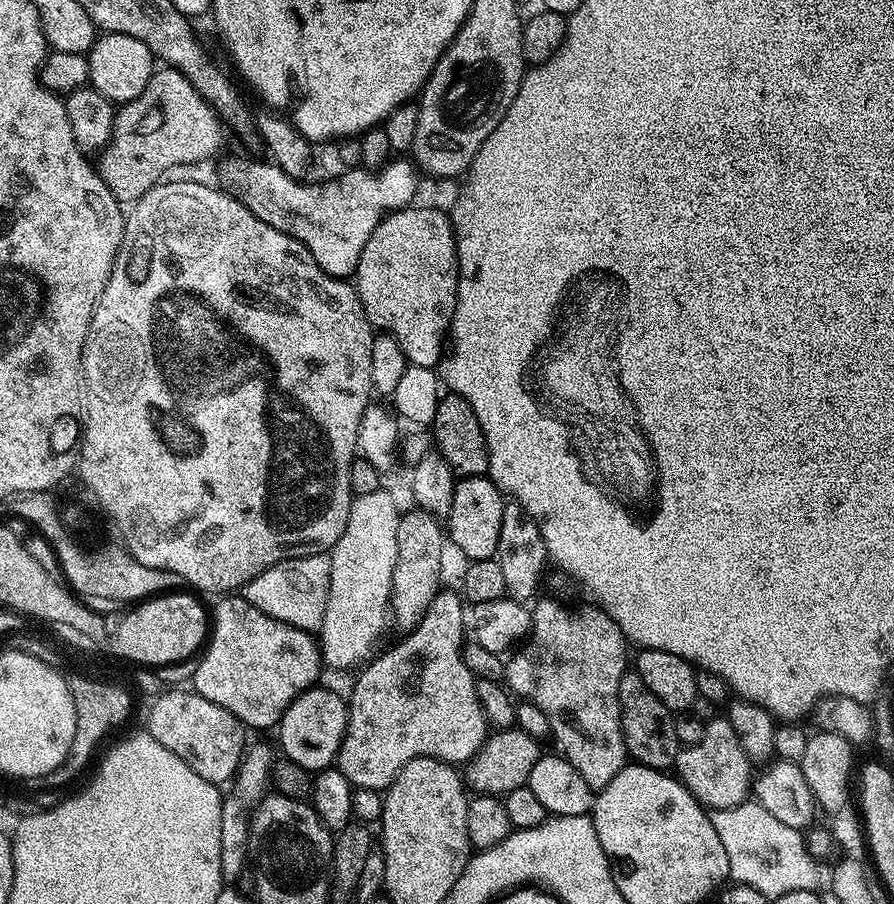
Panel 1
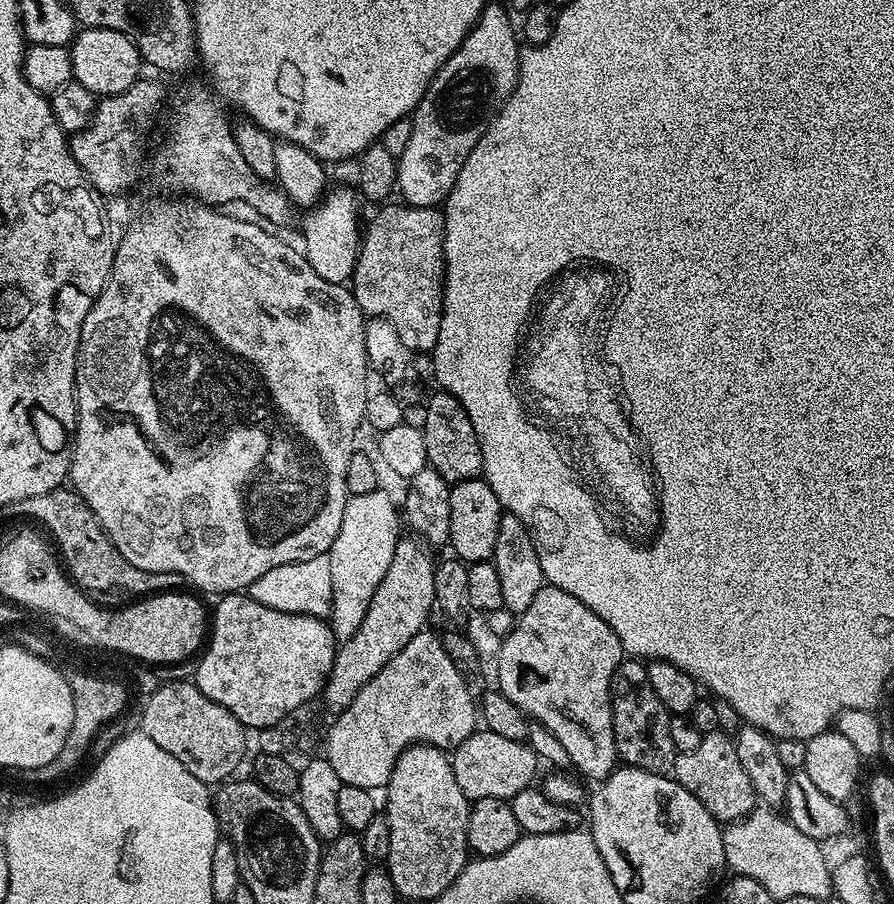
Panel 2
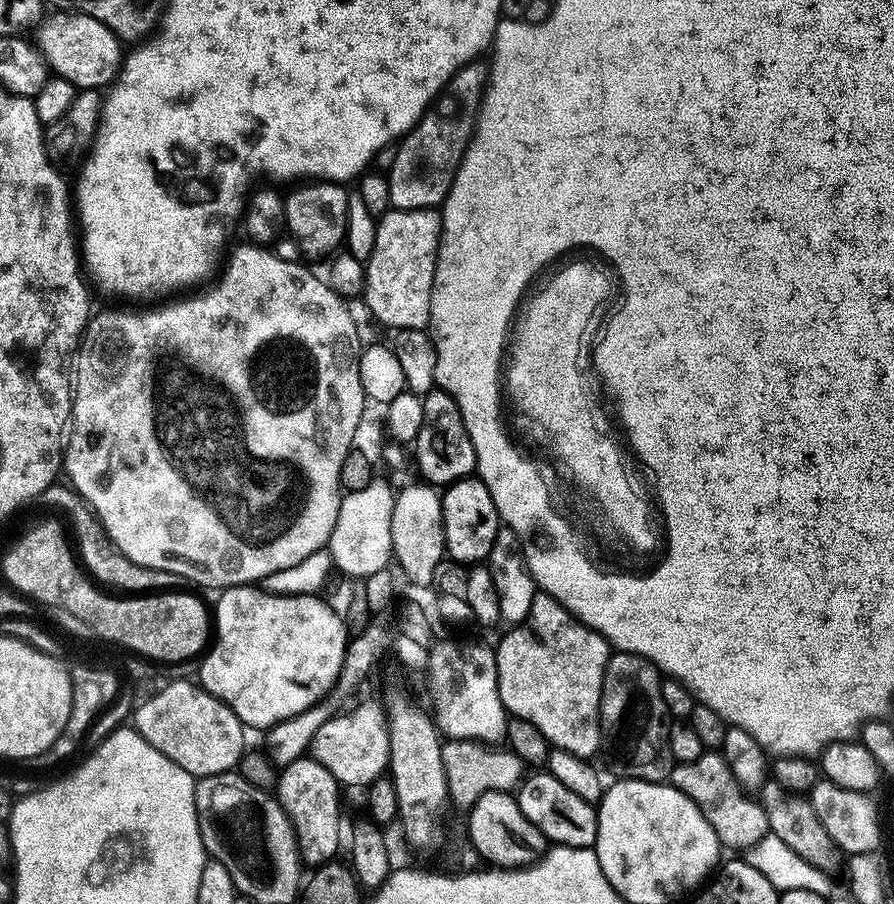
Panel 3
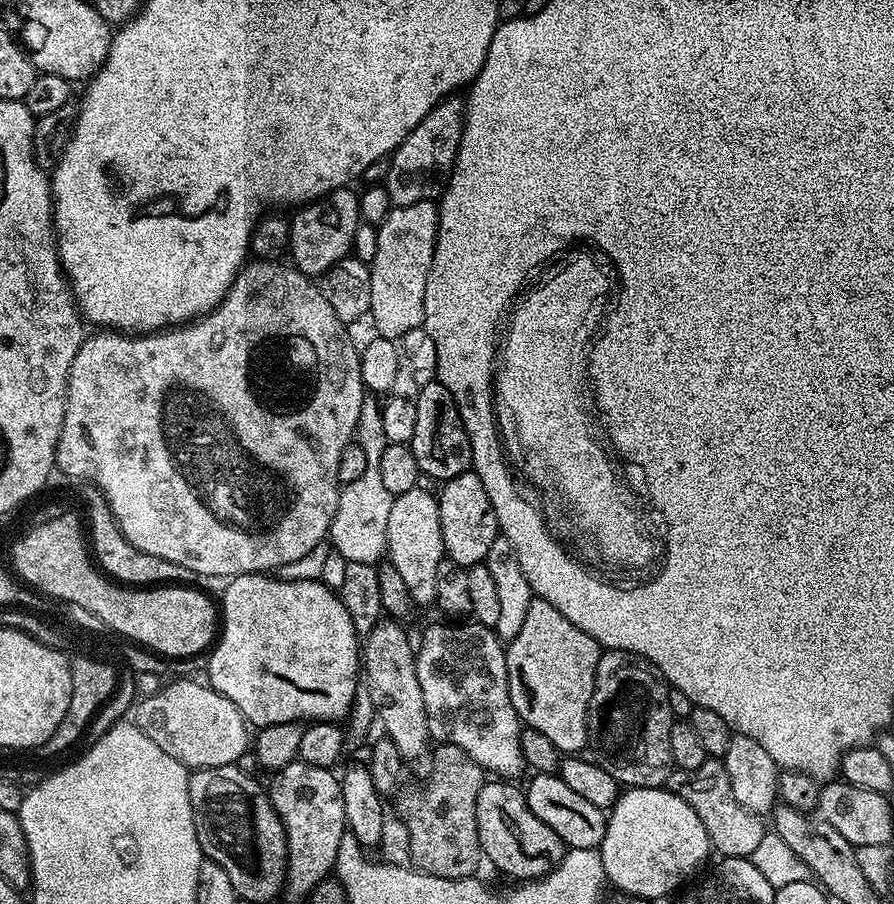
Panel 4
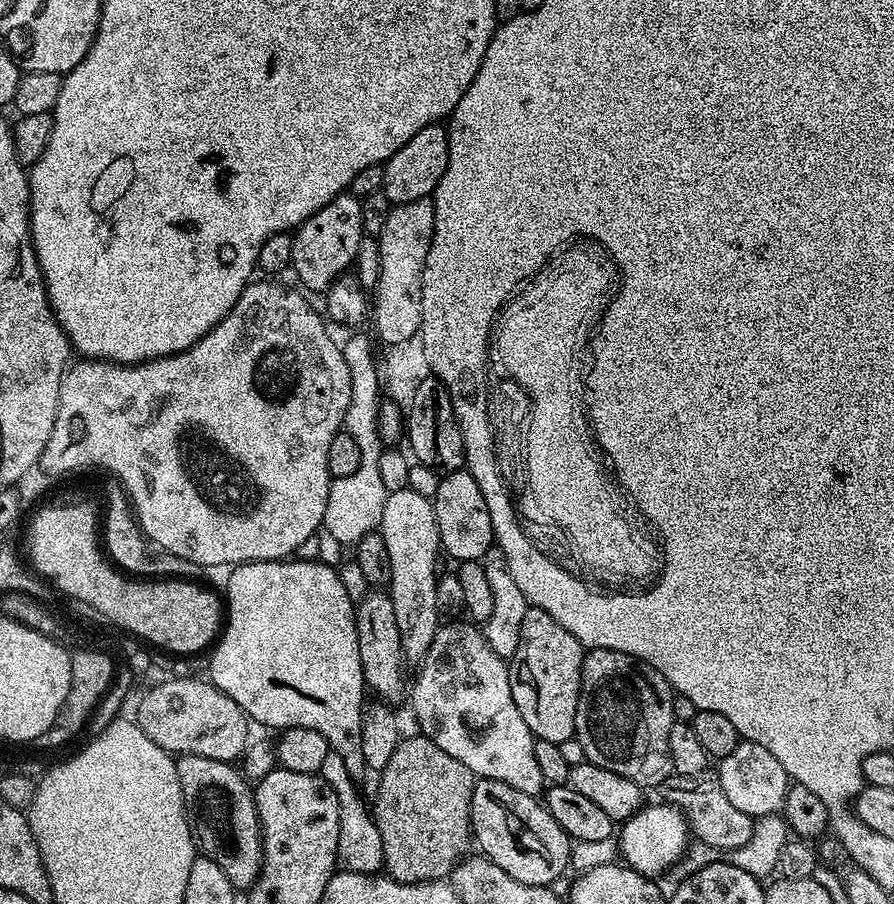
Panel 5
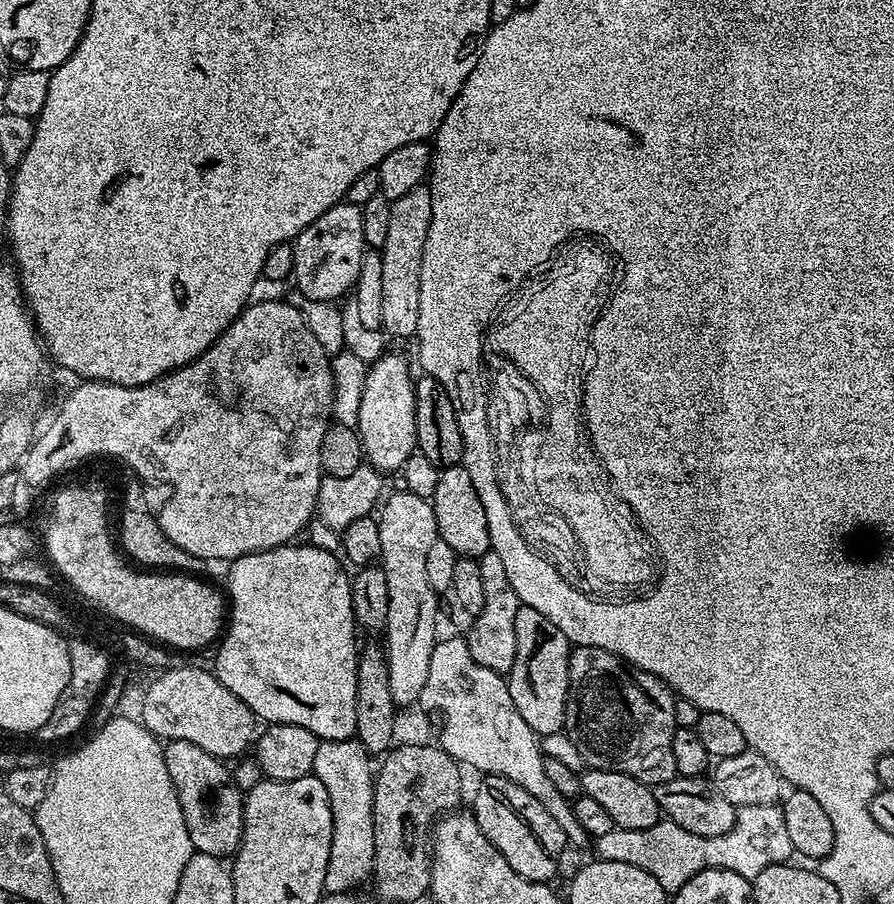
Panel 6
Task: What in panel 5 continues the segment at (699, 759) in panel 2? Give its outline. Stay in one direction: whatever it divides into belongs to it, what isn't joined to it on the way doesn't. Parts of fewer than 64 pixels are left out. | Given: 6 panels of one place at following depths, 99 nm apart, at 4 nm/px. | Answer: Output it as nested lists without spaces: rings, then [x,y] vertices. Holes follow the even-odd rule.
[[[688,778],[683,782],[668,782],[663,785],[663,803],[672,805],[683,812],[683,816],[688,823],[688,831],[693,837],[696,836],[701,845],[705,848],[719,850],[724,854],[730,854],[738,846],[746,846],[750,842],[752,834],[753,817],[742,814],[742,810],[737,808],[722,794],[719,783],[715,779],[709,778]]]

